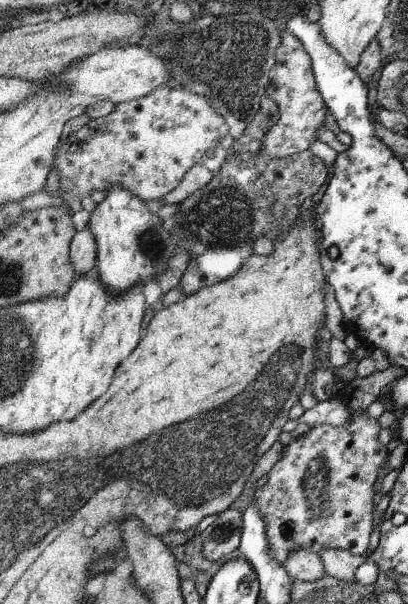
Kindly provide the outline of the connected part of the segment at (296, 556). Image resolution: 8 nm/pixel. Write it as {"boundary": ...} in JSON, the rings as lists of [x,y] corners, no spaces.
{"boundary":[[[295,549],[282,565],[294,582],[315,583],[325,577],[320,554],[311,549]]]}

